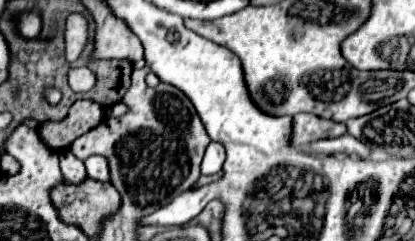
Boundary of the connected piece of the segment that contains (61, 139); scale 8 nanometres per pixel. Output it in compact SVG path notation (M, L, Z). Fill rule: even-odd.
M78 100L70 108L68 118L38 128L38 136L52 150L68 149L78 136L92 130L102 118L104 110L100 104L96 104L94 100Z

